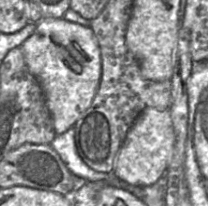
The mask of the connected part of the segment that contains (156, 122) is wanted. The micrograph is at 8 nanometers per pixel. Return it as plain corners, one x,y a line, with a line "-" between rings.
146,108
131,125
116,156
113,173
122,181
139,187
163,182
171,161
175,132
169,110

